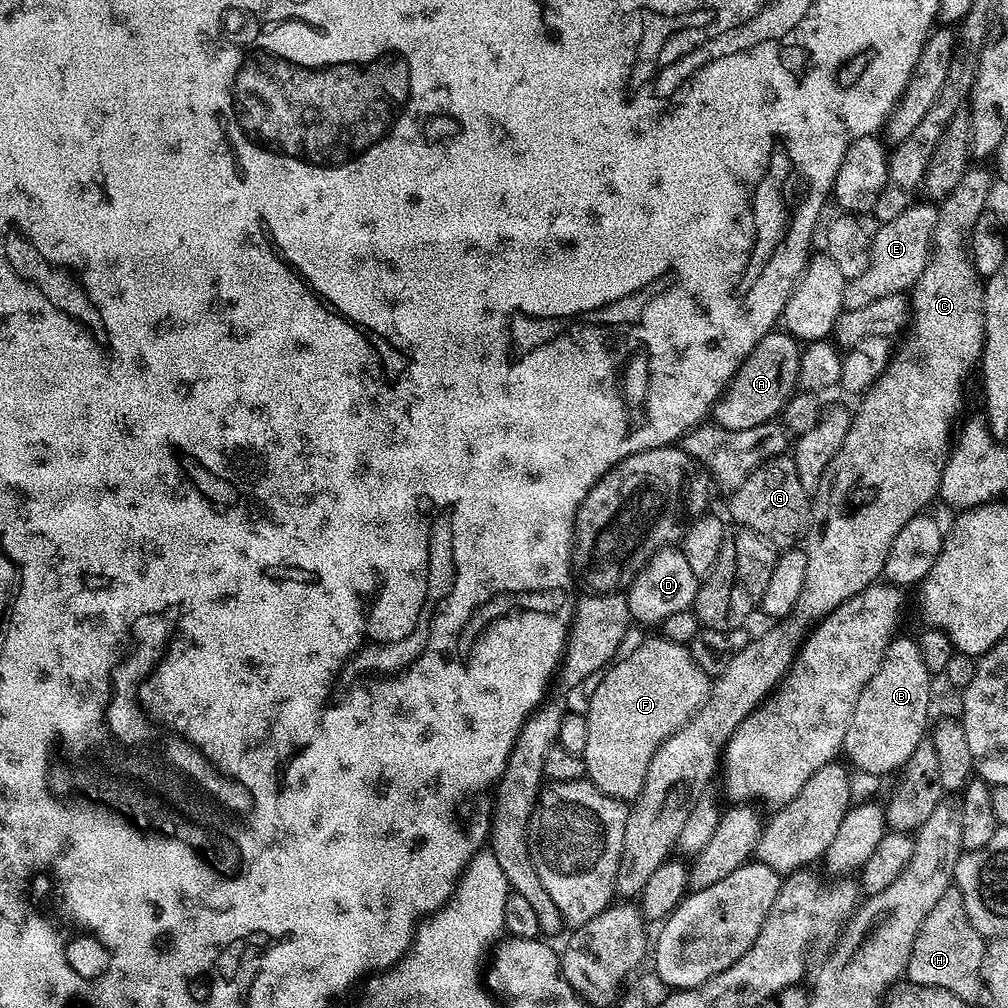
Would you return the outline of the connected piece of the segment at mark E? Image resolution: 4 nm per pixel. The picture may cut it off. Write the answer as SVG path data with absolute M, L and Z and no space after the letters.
M913 203L912 207L902 214L898 214L898 218L880 224L877 227L877 232L873 231L871 233L872 249L868 252L870 254L870 266L866 266L866 270L862 270L862 274L858 274L858 278L847 281L843 285L842 304L844 308L866 306L869 302L875 302L878 298L886 298L886 294L907 293L915 284L922 274L922 270L928 265L928 257L932 250L932 234L936 225L936 208L931 203L923 203Z

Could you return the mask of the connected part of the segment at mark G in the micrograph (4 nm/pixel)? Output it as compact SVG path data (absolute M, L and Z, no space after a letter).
M791 455L775 456L759 464L746 478L746 482L742 482L742 486L738 486L738 490L731 493L730 500L735 523L741 528L754 530L777 549L787 550L793 547L799 541L796 539L799 536L801 539L807 533L810 523L810 494L802 490L802 481L798 478L798 466L794 466Z

